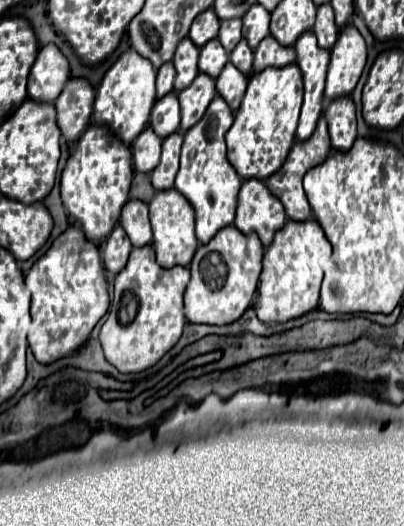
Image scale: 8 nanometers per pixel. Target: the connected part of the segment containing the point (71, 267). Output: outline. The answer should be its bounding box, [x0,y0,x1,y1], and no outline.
[25,226,109,364]

